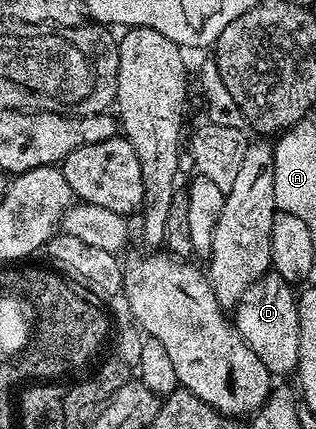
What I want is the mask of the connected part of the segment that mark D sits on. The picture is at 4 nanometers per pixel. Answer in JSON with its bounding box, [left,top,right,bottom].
[234,271,300,375]

